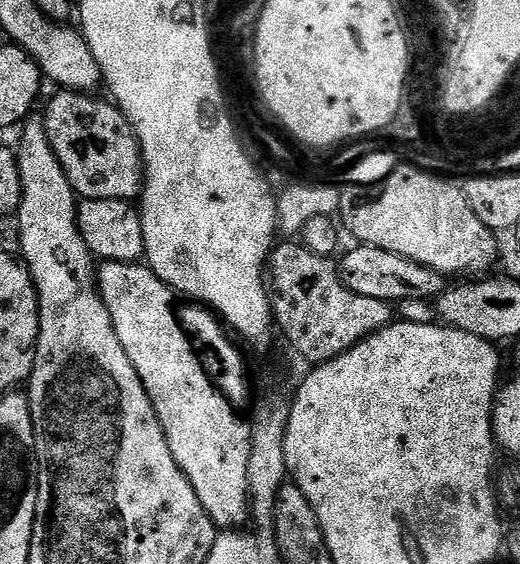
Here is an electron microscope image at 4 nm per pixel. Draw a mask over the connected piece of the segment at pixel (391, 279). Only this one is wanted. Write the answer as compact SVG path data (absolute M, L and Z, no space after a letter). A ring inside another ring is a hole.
M360 244L344 256L339 276L343 284L354 293L384 300L390 304L397 304L411 298L429 300L438 297L447 286L446 282L443 282L444 277L431 268L421 267L412 260L401 259L380 248Z

